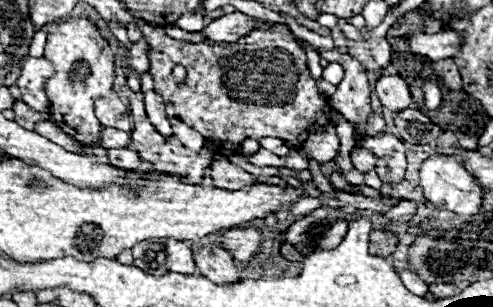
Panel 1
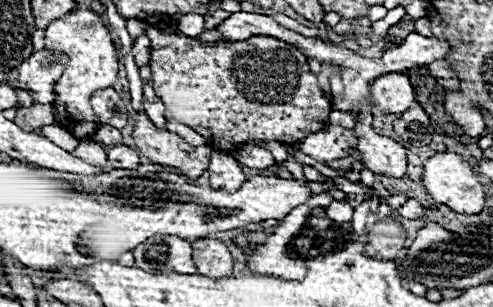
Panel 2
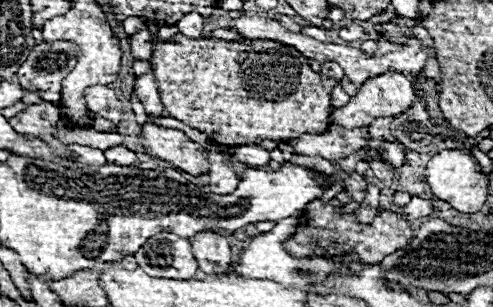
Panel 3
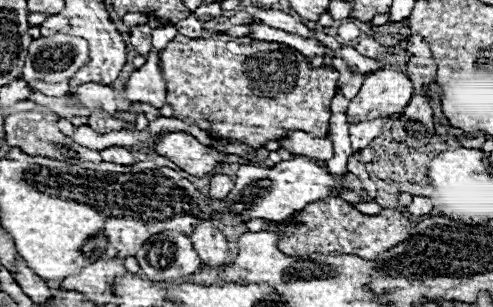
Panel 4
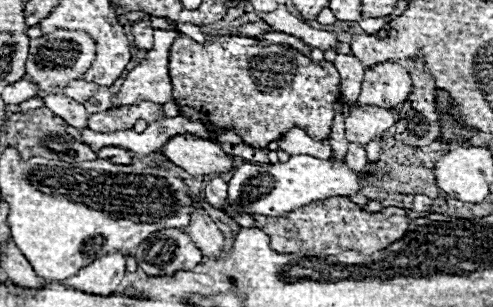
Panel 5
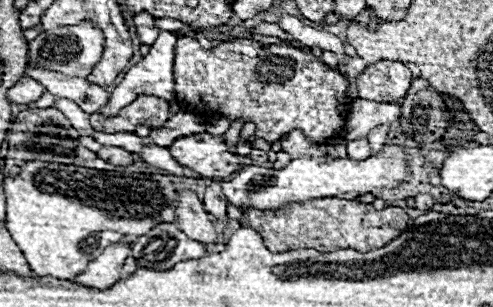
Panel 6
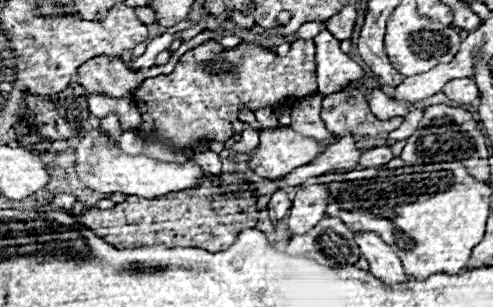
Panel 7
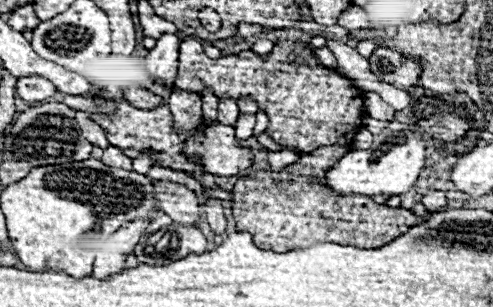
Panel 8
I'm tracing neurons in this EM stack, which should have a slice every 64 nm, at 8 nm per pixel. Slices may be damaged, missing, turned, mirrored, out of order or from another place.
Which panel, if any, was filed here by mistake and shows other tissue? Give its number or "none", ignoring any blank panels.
none

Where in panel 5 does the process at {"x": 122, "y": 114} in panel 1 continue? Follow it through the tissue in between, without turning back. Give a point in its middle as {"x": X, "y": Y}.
{"x": 97, "y": 99}

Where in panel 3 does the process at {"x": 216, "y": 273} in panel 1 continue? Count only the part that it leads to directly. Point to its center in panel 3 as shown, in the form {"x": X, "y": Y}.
{"x": 212, "y": 253}

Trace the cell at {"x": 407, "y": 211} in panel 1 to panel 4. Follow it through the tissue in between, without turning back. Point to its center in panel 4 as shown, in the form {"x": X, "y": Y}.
{"x": 421, "y": 206}

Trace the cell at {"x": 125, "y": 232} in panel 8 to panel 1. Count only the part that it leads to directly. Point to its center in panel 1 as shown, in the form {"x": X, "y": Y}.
{"x": 78, "y": 304}

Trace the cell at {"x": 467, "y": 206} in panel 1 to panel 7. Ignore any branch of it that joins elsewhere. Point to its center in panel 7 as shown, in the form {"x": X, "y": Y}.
{"x": 16, "y": 173}

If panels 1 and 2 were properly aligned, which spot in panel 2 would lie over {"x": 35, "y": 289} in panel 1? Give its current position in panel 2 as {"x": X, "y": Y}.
{"x": 35, "y": 289}

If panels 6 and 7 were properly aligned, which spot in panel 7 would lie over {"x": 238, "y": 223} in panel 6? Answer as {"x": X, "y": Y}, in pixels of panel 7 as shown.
{"x": 254, "y": 223}

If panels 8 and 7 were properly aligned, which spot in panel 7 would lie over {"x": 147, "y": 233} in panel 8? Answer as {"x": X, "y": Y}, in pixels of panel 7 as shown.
{"x": 345, "y": 233}

